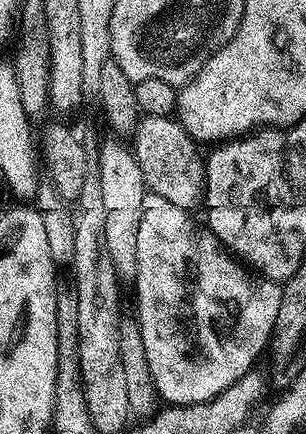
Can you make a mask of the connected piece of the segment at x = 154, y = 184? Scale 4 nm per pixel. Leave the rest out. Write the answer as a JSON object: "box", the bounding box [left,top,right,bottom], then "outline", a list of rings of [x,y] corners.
{"box":[132,116,206,211],"outline":[[[143,116],[138,123],[138,130],[132,138],[132,148],[136,163],[144,175],[147,190],[168,203],[187,211],[201,206],[206,191],[206,163],[203,154],[198,154],[199,142],[188,135],[188,131],[173,116]]]}

